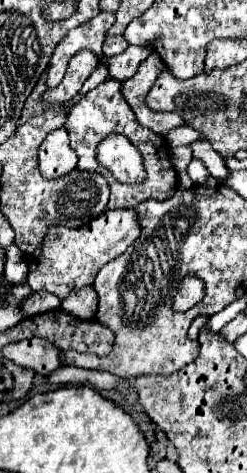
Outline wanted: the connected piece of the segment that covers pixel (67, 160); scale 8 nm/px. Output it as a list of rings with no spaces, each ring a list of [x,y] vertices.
[[[65,129],[51,131],[39,147],[39,171],[45,179],[57,179],[71,173],[77,165],[77,155],[69,147],[69,135]]]

